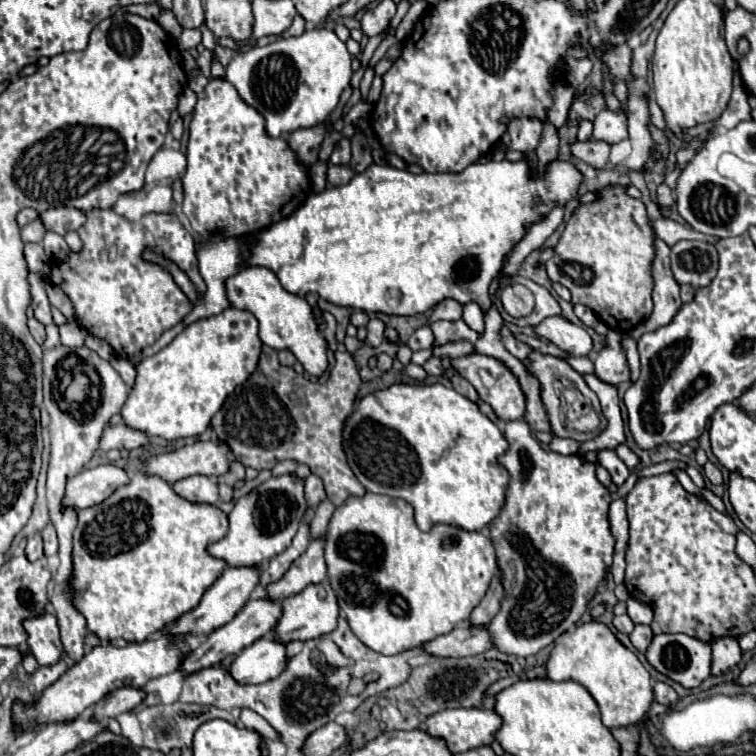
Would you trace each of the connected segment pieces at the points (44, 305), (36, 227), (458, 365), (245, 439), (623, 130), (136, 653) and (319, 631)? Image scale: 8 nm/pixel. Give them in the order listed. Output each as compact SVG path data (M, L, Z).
M29 274L29 284L31 284L31 308L35 312L35 318L43 324L51 324L53 322L53 316L51 316L51 304L49 304L49 298L47 298L47 292L45 292L45 280L39 278L37 274Z
M35 218L33 222L29 222L27 226L21 228L21 238L23 238L23 242L41 242L45 232L47 230L45 230L41 218Z
M471 354L471 356L465 356L465 358L457 358L457 360L451 360L451 364L463 378L467 378L475 386L479 398L493 406L495 414L501 420L519 420L519 418L523 418L523 412L525 412L523 388L519 386L519 380L509 370L509 366L505 366L501 360L485 356L485 354Z
M263 346L259 368L251 378L237 386L223 408L215 414L211 426L219 440L229 444L235 458L255 470L273 468L279 460L295 460L307 464L313 474L321 476L327 498L339 506L347 496L363 496L367 492L355 478L343 456L343 424L351 416L361 378L357 364L349 352L335 352L335 366L325 384L309 382L293 368L285 368L277 360L277 352Z
M611 110L599 112L599 116L593 120L593 140L603 140L607 144L617 144L627 138L627 116L615 114Z
M163 632L157 636L159 636L157 640L145 640L141 644L129 642L127 646L121 646L121 648L111 644L93 648L89 654L83 656L83 660L79 660L73 668L69 668L53 686L49 686L37 704L33 706L15 704L13 708L15 722L21 724L23 728L31 728L47 720L73 720L89 704L95 704L103 696L107 696L107 692L113 692L121 686L141 688L153 678L175 672L183 664L185 656L191 652L189 642L185 636L175 636L169 632Z
M323 580L323 584L311 584L303 592L283 600L283 616L277 622L275 638L281 642L313 640L313 638L333 632L337 628L337 618L339 618L337 596L335 596L335 592L331 592L331 584L327 584L327 580Z

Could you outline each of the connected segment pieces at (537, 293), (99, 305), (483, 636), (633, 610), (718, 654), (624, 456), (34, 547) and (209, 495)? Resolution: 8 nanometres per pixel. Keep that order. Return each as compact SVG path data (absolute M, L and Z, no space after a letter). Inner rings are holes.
M513 276L511 282L522 284L533 292L533 296L535 296L535 310L533 310L529 316L525 316L525 318L511 318L511 316L503 310L500 299L496 298L494 302L495 306L497 306L497 310L501 312L501 316L503 316L503 320L505 320L507 324L517 324L517 326L531 326L531 328L535 328L535 324L541 324L547 316L561 316L561 306L559 306L559 302L557 302L545 288L537 286L535 282L531 282L529 278L523 278L523 276Z
M91 210L83 228L79 228L79 236L83 250L79 254L71 252L67 260L51 260L47 280L69 296L77 322L89 334L109 342L119 358L139 364L141 352L191 310L191 302L173 282L173 276L161 266L141 260L141 252L151 246L175 264L185 264L187 276L203 292L205 284L197 270L195 240L173 214L147 214L139 222L129 222L113 210Z
M463 620L447 636L439 636L427 642L423 648L425 652L433 656L461 658L461 656L473 656L473 654L487 652L493 646L495 644L491 640L491 634L487 632L487 626L471 626L469 620L467 622Z
M635 598L627 600L627 614L635 624L651 624L653 620L653 610Z
M735 638L713 640L711 648L713 648L713 666L711 666L713 676L721 676L721 674L729 672L743 658L743 650Z
M619 446L619 448L617 448L617 454L621 456L621 460L623 460L631 470L633 470L635 466L639 466L639 462L641 462L641 458L639 458L633 450L629 450L627 446Z
M33 534L29 540L27 540L27 548L25 548L25 554L29 560L39 560L43 556L43 538L39 534Z
M187 476L173 484L173 490L191 502L203 502L203 504L215 504L219 500L217 492L217 480L209 476Z

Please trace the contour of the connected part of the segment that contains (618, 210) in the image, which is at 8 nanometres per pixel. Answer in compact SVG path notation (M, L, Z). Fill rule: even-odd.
M605 186L605 190L597 190L597 198L589 204L579 204L579 208L571 214L571 218L565 222L565 230L561 232L561 238L559 238L559 244L555 246L555 254L553 258L545 264L545 270L549 274L549 278L553 282L561 282L563 286L569 288L571 296L573 296L573 304L585 304L589 306L611 330L615 332L627 332L627 330L633 330L637 324L641 324L643 320L647 320L647 316L651 316L651 308L653 308L653 300L651 300L651 288L653 288L653 280L651 280L651 260L655 260L655 230L649 222L649 216L647 216L647 210L645 210L645 204L641 200L635 200L627 194L627 186Z

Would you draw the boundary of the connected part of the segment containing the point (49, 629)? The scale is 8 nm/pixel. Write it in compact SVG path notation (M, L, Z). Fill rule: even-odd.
M43 614L39 618L25 620L23 626L29 634L27 642L39 666L57 664L63 658L63 642L59 638L59 624L53 614Z

